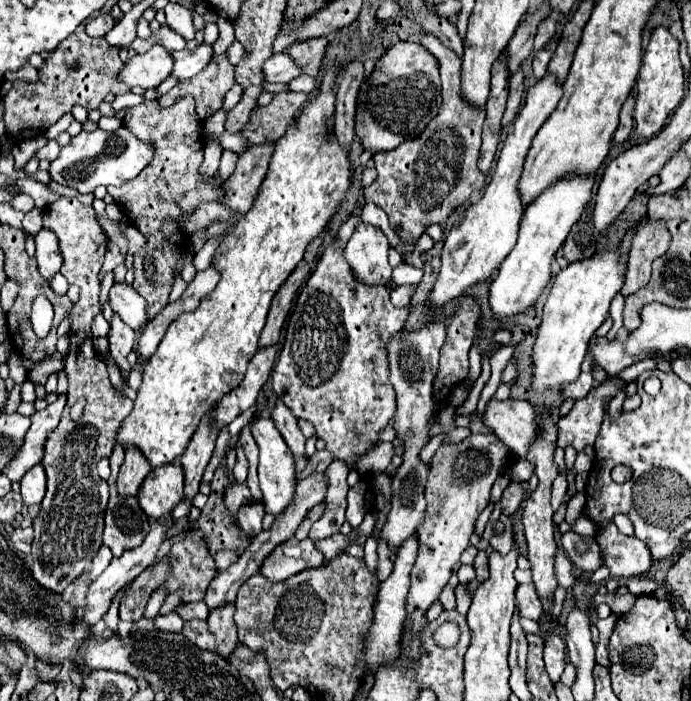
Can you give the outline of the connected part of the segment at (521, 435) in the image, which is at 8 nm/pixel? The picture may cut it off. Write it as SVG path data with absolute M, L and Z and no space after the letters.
M490 398L482 422L492 428L516 458L526 458L528 444L536 438L536 412L530 402Z

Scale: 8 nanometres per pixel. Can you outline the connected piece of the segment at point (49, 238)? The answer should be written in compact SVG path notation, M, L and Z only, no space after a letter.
M42 228L34 238L36 238L38 270L40 270L42 278L50 284L54 274L58 274L60 266L62 266L62 256L60 256L60 248L58 248L56 236L52 236L52 232Z

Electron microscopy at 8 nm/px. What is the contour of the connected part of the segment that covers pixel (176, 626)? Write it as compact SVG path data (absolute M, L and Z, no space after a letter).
M174 612L174 614L168 614L168 616L156 616L154 618L154 628L160 630L160 632L180 632L182 628L182 618Z

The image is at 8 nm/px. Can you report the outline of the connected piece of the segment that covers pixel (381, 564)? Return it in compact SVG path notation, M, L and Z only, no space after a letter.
M380 540L378 542L378 568L376 568L376 576L380 582L390 576L392 564L394 564L394 552L390 550L386 540Z

